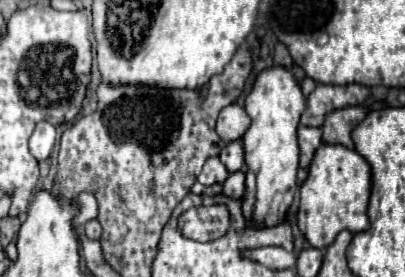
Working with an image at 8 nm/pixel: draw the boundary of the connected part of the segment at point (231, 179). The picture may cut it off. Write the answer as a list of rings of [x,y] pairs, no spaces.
[[[240,168],[238,172],[232,172],[224,180],[224,194],[230,196],[230,198],[242,198],[242,194],[244,194],[244,180],[246,180],[244,168]]]

